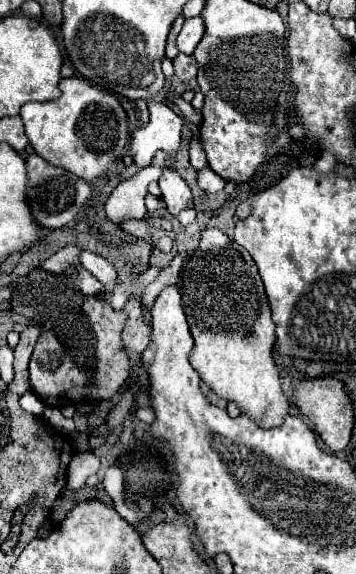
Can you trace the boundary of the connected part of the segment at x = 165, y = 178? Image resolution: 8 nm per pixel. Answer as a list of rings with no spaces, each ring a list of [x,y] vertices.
[[[163,169],[163,175],[159,177],[159,189],[161,199],[167,203],[167,211],[171,215],[177,215],[179,211],[193,207],[193,193],[177,171]]]

